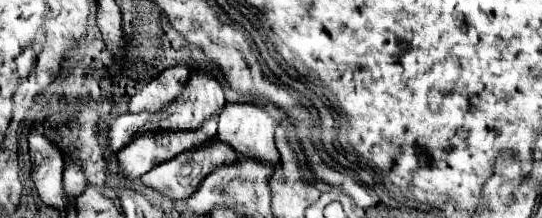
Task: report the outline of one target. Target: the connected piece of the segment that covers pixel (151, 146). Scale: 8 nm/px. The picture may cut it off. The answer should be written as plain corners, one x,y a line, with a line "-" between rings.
216,115
204,123
200,131
178,133
178,135
140,135
120,151
118,175
136,179
148,173
152,167
192,149
204,147
210,139
216,139

